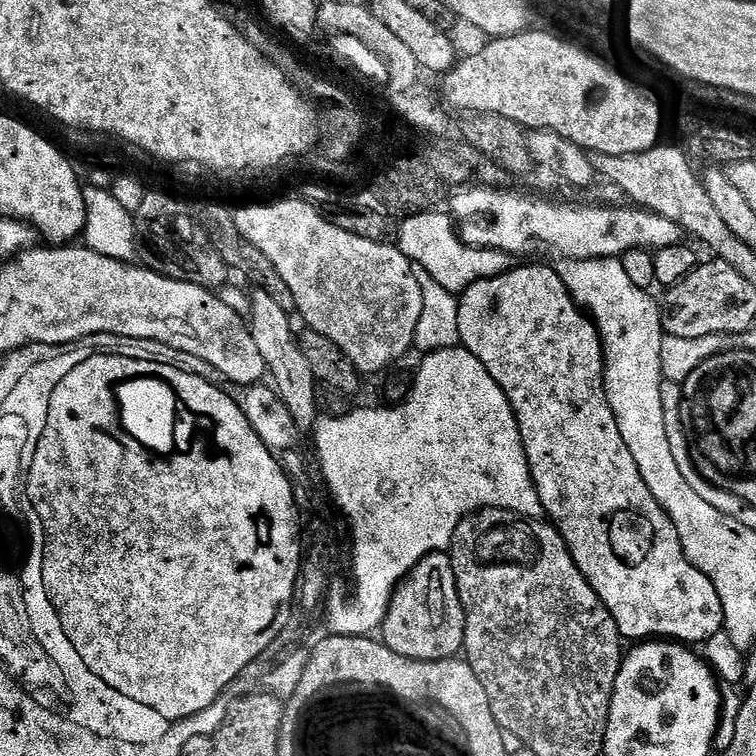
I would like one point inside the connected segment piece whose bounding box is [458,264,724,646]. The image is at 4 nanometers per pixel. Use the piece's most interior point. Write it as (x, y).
(544, 350)

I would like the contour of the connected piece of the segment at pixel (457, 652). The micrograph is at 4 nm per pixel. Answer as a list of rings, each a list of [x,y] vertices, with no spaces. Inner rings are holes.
[[[432,552],[412,567],[401,579],[388,607],[382,625],[382,643],[387,648],[415,660],[450,660],[461,655],[464,647],[464,607],[456,589],[456,575],[452,569],[452,557],[444,552]]]

